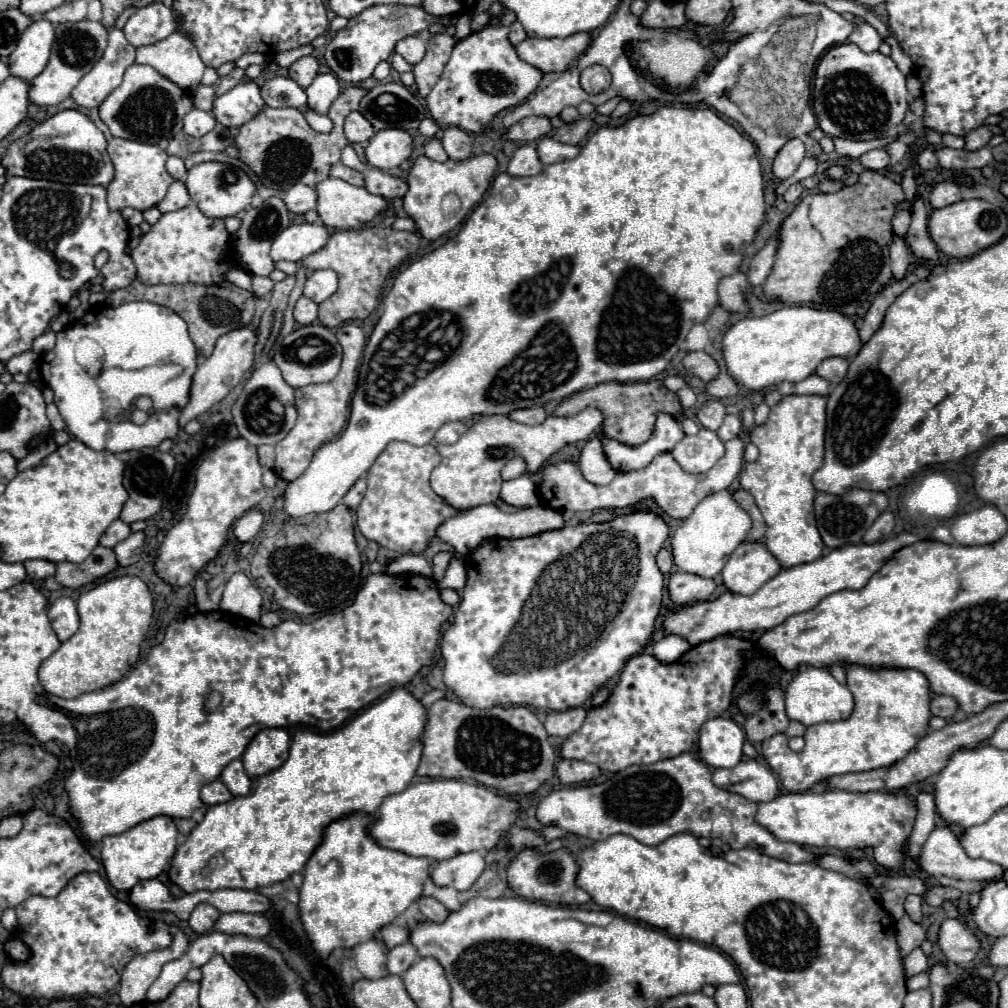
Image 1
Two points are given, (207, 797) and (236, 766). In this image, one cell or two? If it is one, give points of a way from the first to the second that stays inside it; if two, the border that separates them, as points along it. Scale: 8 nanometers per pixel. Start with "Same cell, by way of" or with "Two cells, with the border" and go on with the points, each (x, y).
Two cells, with the border (221, 779), (222, 782), (224, 782), (224, 784), (226, 784), (226, 786), (228, 787), (228, 790), (230, 790), (230, 792), (235, 797)

